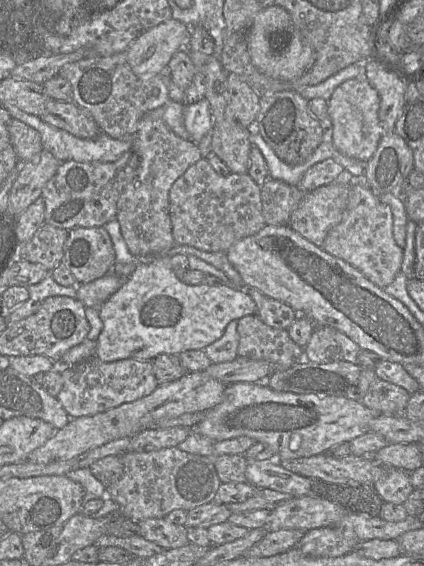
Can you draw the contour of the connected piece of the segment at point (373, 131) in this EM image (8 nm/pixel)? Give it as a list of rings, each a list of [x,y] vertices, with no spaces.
[[[353,78],[340,84],[327,101],[332,121],[331,140],[342,154],[367,162],[375,153],[383,136],[378,110],[380,97],[366,78]]]

